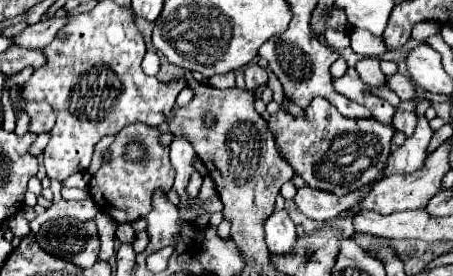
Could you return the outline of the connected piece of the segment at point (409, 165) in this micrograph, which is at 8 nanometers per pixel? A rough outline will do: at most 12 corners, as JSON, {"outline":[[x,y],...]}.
{"outline":[[421,116],[415,134],[389,154],[383,178],[417,172],[433,130]]}

